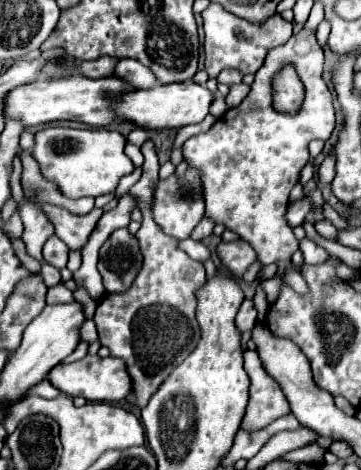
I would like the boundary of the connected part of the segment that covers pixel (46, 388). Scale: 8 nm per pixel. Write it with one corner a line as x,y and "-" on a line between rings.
44,378
38,386
34,386
28,394
36,394
36,396
40,396
40,398
46,398
46,400
54,400
54,398
58,398
60,396
60,392

